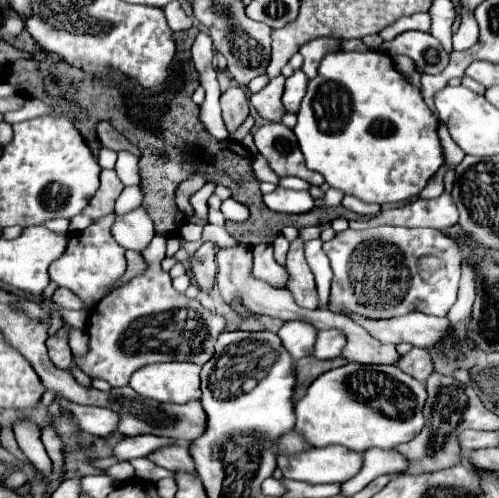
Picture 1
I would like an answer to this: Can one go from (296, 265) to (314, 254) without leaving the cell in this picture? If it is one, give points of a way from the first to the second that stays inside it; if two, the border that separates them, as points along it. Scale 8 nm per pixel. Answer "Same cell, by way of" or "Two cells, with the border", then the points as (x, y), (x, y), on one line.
Two cells, with the border (318, 308), (319, 296), (317, 286), (313, 272), (304, 256), (304, 244), (312, 238), (319, 238)

